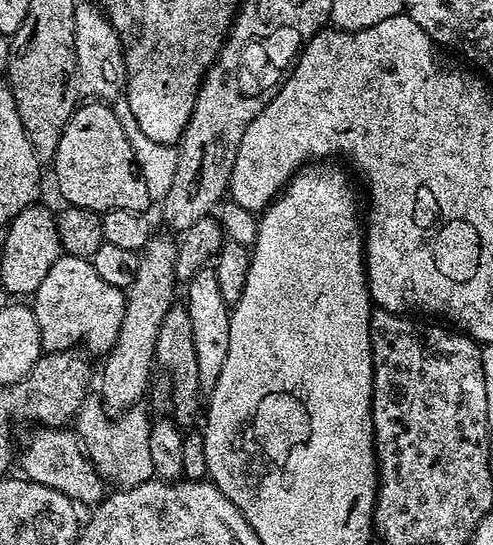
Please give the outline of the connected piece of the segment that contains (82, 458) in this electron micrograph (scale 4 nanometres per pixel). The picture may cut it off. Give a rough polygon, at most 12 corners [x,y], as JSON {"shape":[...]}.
{"shape":[[39,425],[21,473],[87,508],[104,479],[70,428]]}

